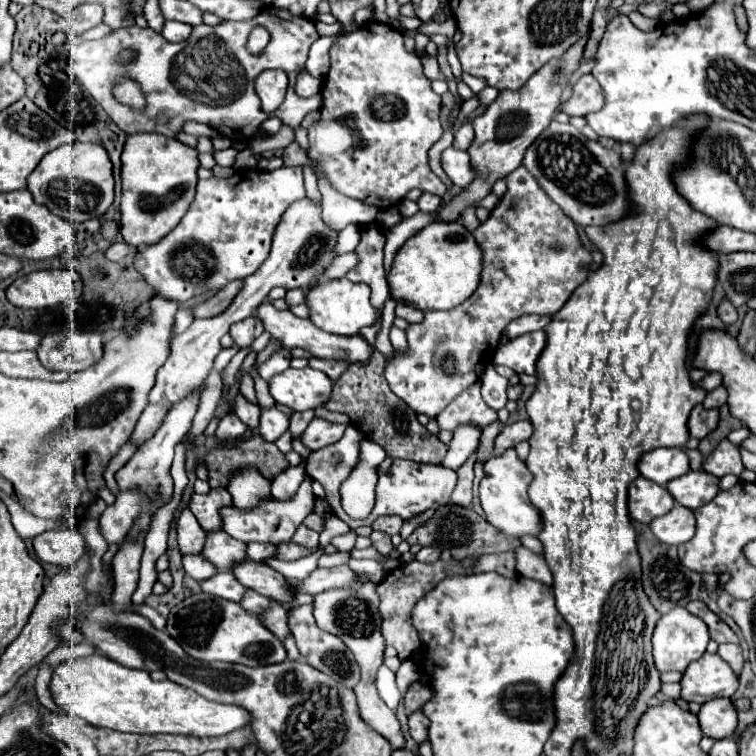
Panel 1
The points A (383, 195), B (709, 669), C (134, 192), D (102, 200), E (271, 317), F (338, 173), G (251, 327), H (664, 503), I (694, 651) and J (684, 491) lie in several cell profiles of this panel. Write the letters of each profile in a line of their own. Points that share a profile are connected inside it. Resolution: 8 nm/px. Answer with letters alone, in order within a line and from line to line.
A F
B
C
D
E
G
H
I
J

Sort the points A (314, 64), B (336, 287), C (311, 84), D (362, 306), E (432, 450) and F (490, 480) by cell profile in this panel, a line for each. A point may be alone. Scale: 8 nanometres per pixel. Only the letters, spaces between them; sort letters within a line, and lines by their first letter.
A
B D
C
E
F

